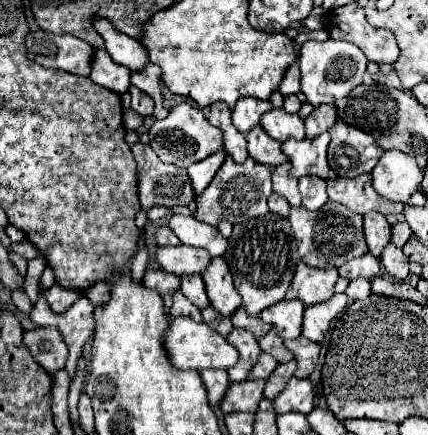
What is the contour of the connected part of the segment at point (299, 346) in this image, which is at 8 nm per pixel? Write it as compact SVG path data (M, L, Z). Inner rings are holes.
M303 337L285 341L285 347L295 353L295 361L297 361L295 377L299 377L299 379L309 377L311 371L315 369L315 365L317 365L317 361L319 361L321 347L317 343L311 343L309 339L303 339Z

